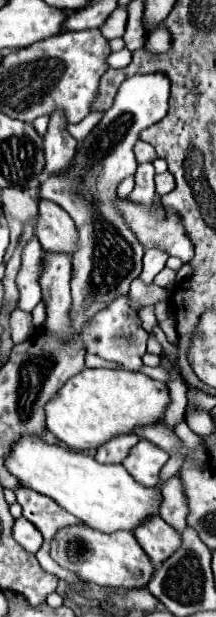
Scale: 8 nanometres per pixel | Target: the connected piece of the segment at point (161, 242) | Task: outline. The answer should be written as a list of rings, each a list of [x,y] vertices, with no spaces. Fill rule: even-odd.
[[[127,198],[119,200],[119,208],[121,208],[121,212],[125,212],[125,220],[129,220],[129,224],[133,224],[133,232],[143,242],[145,248],[157,246],[157,248],[163,248],[169,256],[181,258],[183,262],[193,260],[193,256],[195,256],[193,244],[185,236],[177,216],[165,214],[163,220],[157,220],[153,216],[153,206],[143,208],[139,204],[129,202]]]

